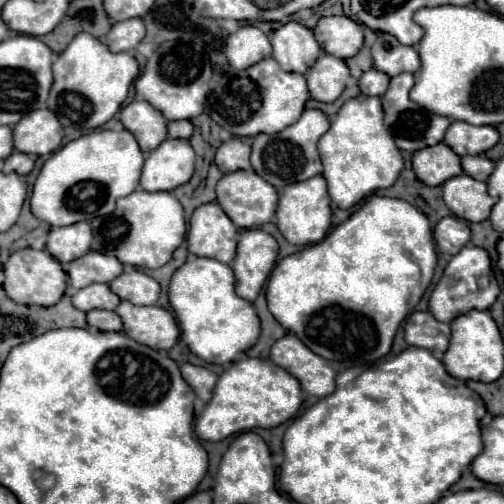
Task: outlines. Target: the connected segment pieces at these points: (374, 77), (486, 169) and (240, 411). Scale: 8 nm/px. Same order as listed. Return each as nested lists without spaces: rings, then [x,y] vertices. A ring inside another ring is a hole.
[[[369,69],[361,75],[359,79],[359,89],[363,95],[383,95],[389,87],[389,75],[377,71],[377,69]]]
[[[465,155],[461,157],[461,167],[463,167],[463,173],[471,175],[473,179],[479,179],[479,181],[487,181],[491,171],[493,171],[493,161],[487,159],[485,155]]]
[[[243,359],[243,361],[233,363],[219,377],[211,401],[205,405],[203,413],[197,417],[195,433],[203,441],[221,441],[221,439],[225,439],[233,433],[239,433],[239,431],[251,431],[251,429],[257,429],[257,427],[273,429],[273,427],[289,421],[299,411],[299,407],[301,407],[301,387],[299,387],[299,381],[293,375],[289,375],[287,371],[283,371],[279,365],[275,365],[271,361]]]

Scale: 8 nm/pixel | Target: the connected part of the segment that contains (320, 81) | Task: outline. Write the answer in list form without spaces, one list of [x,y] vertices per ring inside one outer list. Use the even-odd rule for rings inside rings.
[[[323,53],[305,77],[311,97],[317,101],[331,103],[343,93],[345,83],[349,79],[349,69],[343,59],[335,59],[333,55]]]

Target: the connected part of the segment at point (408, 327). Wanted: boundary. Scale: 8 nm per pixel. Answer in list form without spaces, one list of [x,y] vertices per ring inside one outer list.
[[[413,311],[405,321],[405,341],[429,349],[437,357],[441,357],[449,347],[451,327],[447,323],[437,321],[429,311]]]

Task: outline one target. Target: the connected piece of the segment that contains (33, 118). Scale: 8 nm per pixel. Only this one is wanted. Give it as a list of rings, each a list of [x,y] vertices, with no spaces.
[[[49,109],[31,111],[13,127],[15,149],[27,155],[53,153],[63,139],[63,127]]]

